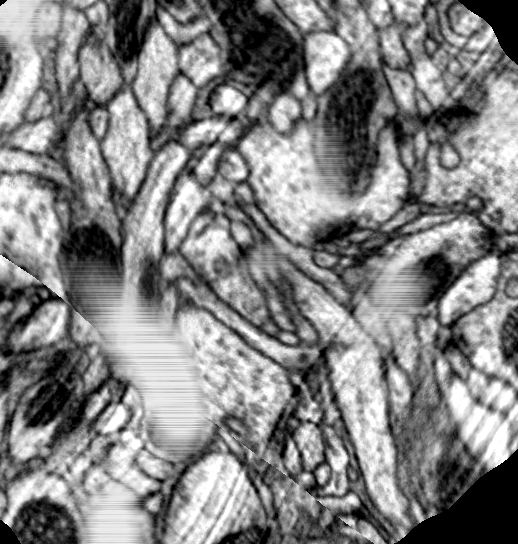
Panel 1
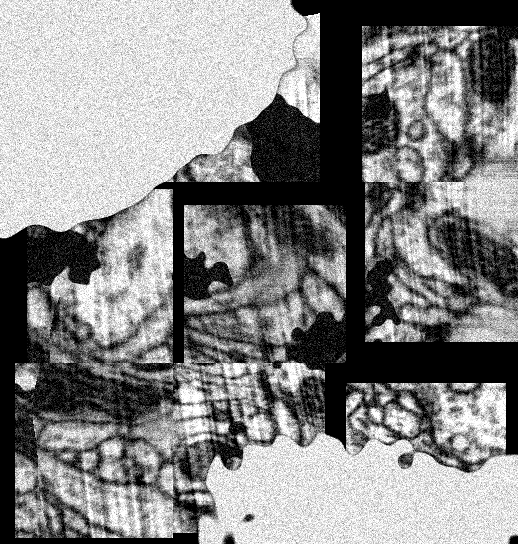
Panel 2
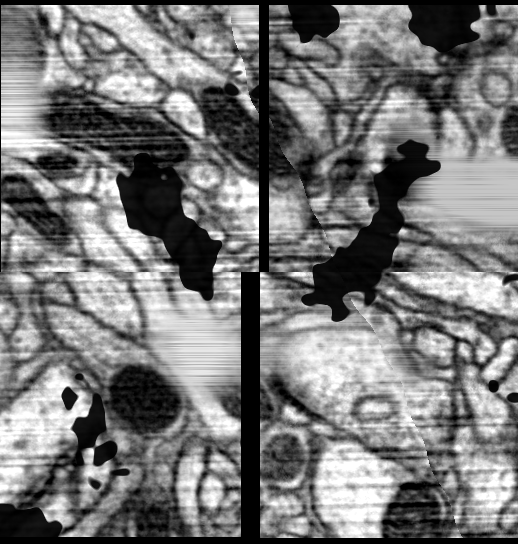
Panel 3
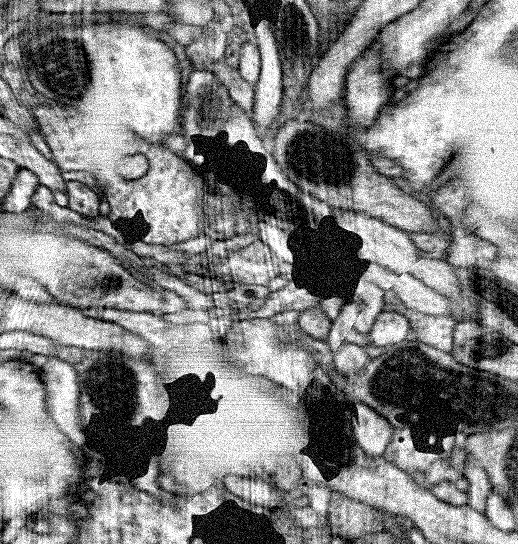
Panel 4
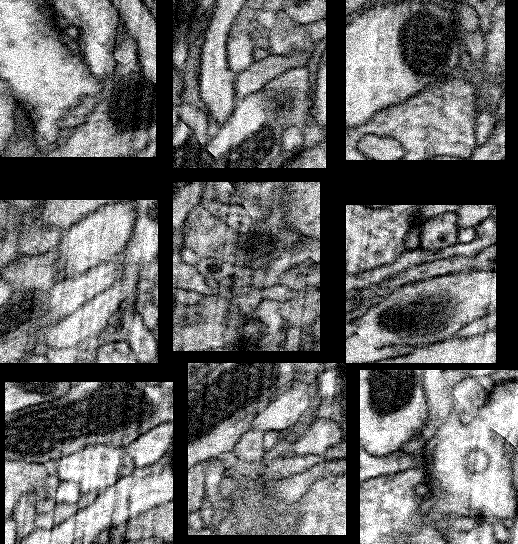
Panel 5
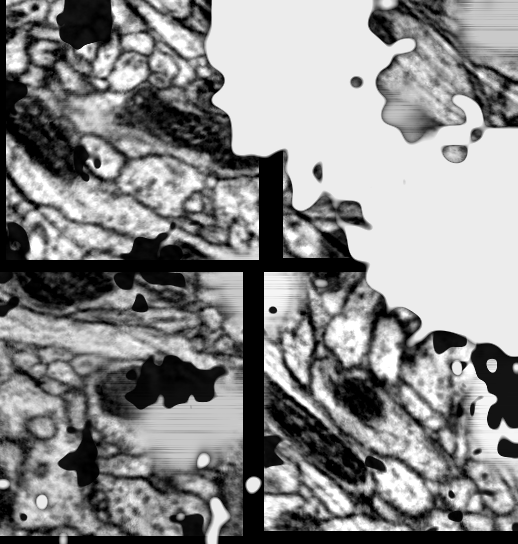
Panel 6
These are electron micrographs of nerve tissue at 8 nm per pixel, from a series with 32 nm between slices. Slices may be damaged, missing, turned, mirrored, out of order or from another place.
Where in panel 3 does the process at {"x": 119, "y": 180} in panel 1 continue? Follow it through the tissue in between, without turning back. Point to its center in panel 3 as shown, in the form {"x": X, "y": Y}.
{"x": 108, "y": 298}

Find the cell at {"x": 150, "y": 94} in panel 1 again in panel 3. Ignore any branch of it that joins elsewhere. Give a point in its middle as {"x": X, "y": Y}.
{"x": 98, "y": 246}

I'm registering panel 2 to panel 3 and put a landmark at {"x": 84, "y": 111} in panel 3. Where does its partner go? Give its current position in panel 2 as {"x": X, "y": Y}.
{"x": 125, "y": 409}

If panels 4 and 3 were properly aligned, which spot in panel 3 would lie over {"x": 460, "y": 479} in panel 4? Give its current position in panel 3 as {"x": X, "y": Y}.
{"x": 88, "y": 48}

